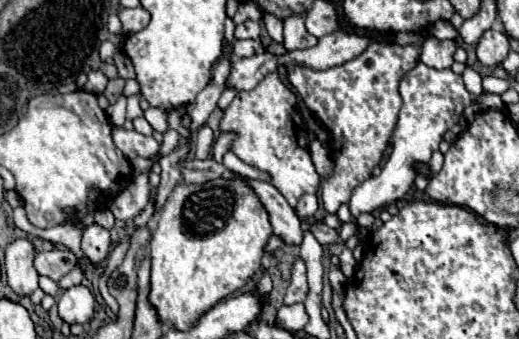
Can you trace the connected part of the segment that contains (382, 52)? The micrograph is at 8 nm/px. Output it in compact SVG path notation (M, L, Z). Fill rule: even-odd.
M370 43L362 55L344 65L326 71L312 71L306 67L288 71L288 79L300 93L304 105L332 133L330 155L334 159L334 173L323 179L320 186L328 213L336 213L342 203L348 203L354 187L366 181L372 175L372 169L382 161L402 105L398 91L400 79L418 63L418 57L420 49L414 45Z

